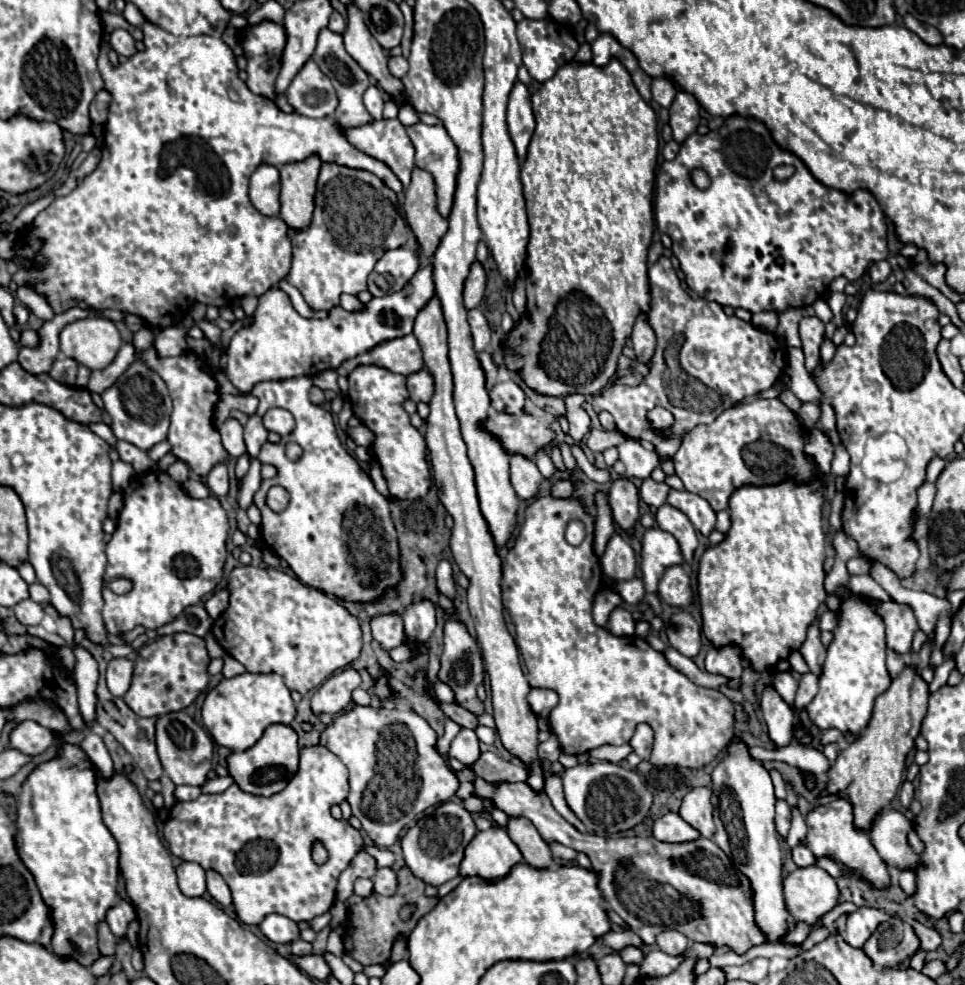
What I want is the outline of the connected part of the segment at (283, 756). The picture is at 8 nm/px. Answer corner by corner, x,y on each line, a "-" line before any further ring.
269,725
263,733
263,737
247,751
241,753
231,753
227,757
229,763
229,775
235,779
235,783
253,795
275,795
285,789
285,785
293,779
297,773
297,763
299,763
299,737
297,731
289,725

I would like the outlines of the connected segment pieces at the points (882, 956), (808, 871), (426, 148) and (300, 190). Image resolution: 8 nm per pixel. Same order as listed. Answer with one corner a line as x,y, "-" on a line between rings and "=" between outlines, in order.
893,919
877,927
877,931
863,945
863,951
881,969
899,967
919,951
919,939
907,921
=
797,867
783,879
783,895
797,921
813,925
821,915
839,903
835,879
821,867
=
415,123
407,127
407,135
411,143
415,145
415,165
423,171
429,171
435,179
435,191
437,191
437,209
441,217
449,217
453,199
455,199
455,189
457,189
457,173
459,173
459,151
453,139
449,137
447,129
443,123
437,125
425,125
425,123
=
309,155
303,161
287,163
280,171
279,217
293,229
305,229
313,213
315,185
321,169
319,155

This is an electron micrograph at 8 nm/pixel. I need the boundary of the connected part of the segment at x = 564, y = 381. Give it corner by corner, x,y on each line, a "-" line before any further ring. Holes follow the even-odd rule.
611,59
605,67
597,67
593,63
577,63
569,61
565,63
553,79
545,81
531,97
533,113
535,113
535,133
527,149
525,163
521,165
521,183
523,183
523,197
527,203
527,217
531,227
531,237
527,245
527,303
529,303
529,315
527,319
521,319
519,325
515,325
515,331
509,337
511,353
505,359
505,365
509,369
521,371
525,383
535,389
537,393
561,397
571,393
581,395
595,395
599,393
615,375
617,371
617,357
621,355
621,349
625,345
625,339
631,335
633,323
639,313
649,309
649,279
647,279
647,249
651,245
653,237
653,187
655,187
655,167
657,167
657,119
655,111
643,97
637,93
631,75
627,69
617,61
-
551,323
565,323
565,331
549,331

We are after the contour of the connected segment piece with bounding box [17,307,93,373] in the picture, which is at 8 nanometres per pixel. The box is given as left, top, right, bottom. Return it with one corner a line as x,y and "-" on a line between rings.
71,307
61,313
55,313
55,317
51,321
47,321
39,331
41,345
37,349
27,349
27,347
19,349
17,361
21,363
21,367
29,373
47,373
59,353
59,331
63,329
63,325
73,323
77,319
85,319
91,315
91,311
93,311
93,307
89,307
89,309

